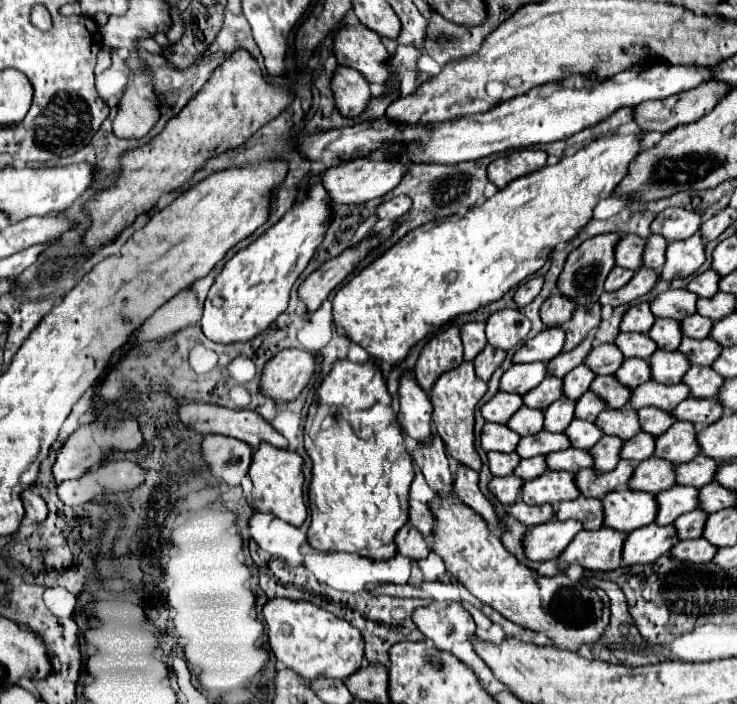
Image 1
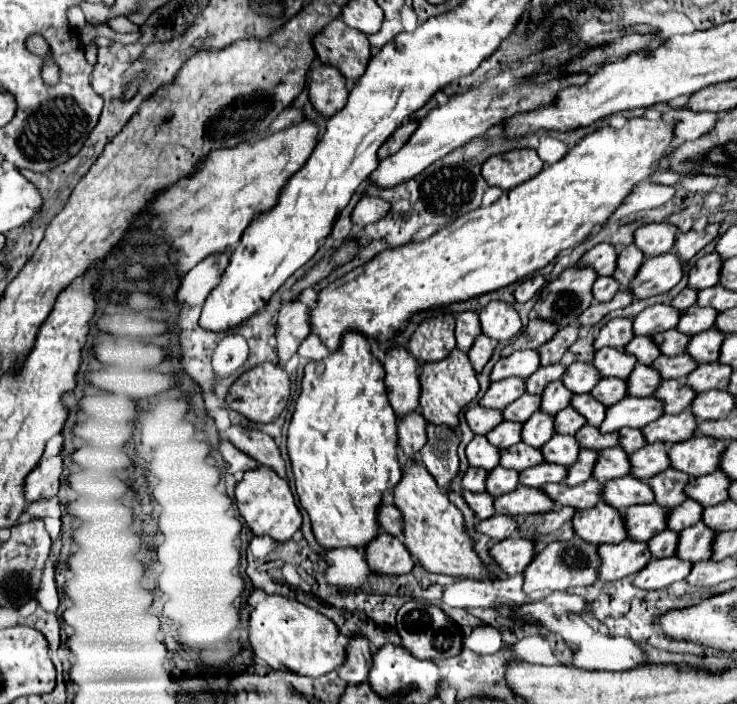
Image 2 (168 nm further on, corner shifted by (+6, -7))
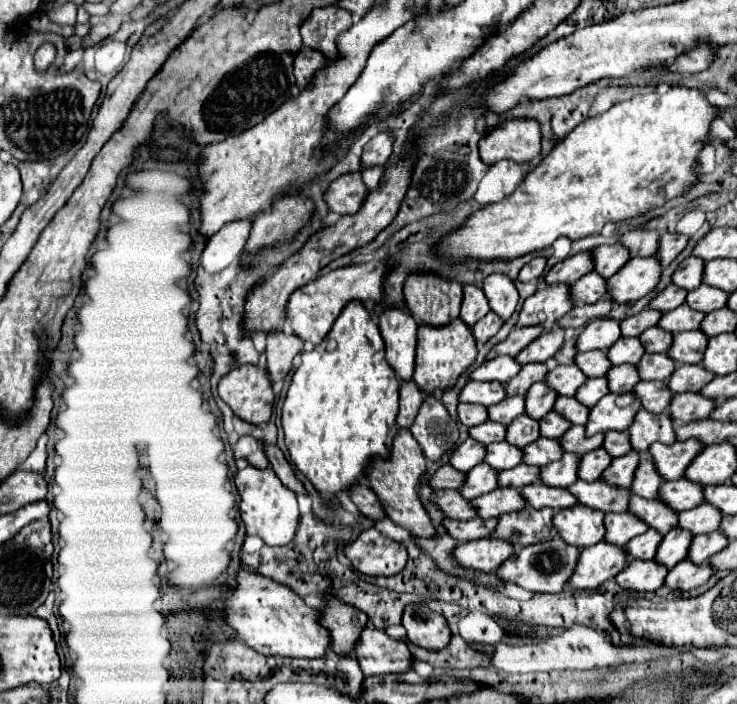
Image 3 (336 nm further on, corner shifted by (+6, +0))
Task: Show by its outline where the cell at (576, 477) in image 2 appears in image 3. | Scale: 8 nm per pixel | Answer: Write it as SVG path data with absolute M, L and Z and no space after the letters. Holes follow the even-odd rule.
M564 453L564 457L552 465L542 469L542 483L550 487L568 487L576 483L576 469L580 465L580 457L576 453Z

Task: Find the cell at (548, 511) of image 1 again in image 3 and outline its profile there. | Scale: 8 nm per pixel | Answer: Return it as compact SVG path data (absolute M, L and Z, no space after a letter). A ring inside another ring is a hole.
M474 517L474 519L468 519L468 521L446 519L444 527L448 529L448 533L454 539L464 543L464 541L488 537L488 533L492 533L492 529L496 527L496 521L500 521L500 519L482 519L482 517Z

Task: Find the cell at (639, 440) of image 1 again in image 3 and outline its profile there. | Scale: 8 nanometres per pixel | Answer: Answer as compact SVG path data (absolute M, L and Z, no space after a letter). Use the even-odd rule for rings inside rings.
M596 449L592 453L586 453L580 459L580 467L578 467L578 477L584 481L596 481L602 477L602 473L608 469L608 465L612 463L612 457L608 457L608 453L604 453L604 449Z

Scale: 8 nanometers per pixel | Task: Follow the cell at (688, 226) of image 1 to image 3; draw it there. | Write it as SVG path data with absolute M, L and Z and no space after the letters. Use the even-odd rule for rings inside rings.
M632 229L626 231L620 241L630 249L632 257L648 257L656 255L656 249L660 247L660 233L656 229Z

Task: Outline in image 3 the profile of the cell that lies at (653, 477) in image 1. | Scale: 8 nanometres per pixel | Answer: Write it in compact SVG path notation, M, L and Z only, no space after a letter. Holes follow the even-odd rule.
M604 479L586 483L586 481L576 481L574 485L568 487L570 493L574 493L580 503L600 509L604 513L624 513L628 511L628 501L632 497L630 489L616 489L614 485L608 485Z

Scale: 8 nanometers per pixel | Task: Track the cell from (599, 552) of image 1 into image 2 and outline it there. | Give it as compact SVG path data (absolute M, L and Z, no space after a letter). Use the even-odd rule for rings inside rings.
M580 538L568 542L552 542L542 552L534 554L532 562L524 568L524 592L542 592L542 590L568 590L574 586L590 586L596 582L598 554L594 544L584 544Z

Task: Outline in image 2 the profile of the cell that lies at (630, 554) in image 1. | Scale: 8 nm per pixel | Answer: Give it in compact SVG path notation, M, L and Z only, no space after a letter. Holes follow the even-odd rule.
M622 540L620 544L600 544L600 568L596 570L600 582L614 582L632 576L652 560L644 542Z

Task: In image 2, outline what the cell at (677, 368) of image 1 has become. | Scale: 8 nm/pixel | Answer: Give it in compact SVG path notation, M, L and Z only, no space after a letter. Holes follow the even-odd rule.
M636 364L626 384L628 384L628 396L652 396L656 384L660 384L660 376L656 376L656 372L652 372L650 366Z

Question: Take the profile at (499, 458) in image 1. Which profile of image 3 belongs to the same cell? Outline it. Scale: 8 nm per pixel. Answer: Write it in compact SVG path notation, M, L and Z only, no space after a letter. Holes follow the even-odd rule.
M444 465L440 467L434 477L432 477L432 489L440 491L440 489L460 489L460 485L464 485L464 471L452 469L452 465Z

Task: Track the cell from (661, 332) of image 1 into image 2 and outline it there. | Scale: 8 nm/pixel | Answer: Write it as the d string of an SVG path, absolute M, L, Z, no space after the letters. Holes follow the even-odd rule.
M636 336L632 338L626 346L624 346L624 352L636 356L636 360L644 366L650 366L658 356L660 356L660 350L656 348L656 344L652 344L652 338L644 338L644 336Z

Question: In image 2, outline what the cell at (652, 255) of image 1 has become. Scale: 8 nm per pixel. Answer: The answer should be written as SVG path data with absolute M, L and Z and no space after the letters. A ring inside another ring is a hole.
M626 246L620 250L618 260L616 260L616 270L612 274L614 280L618 280L622 286L628 286L632 280L632 274L638 272L640 264L644 262L644 258L640 256L640 250L636 246Z

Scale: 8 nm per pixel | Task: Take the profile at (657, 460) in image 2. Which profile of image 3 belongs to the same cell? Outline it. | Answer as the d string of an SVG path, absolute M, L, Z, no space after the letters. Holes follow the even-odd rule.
M626 453L624 457L612 459L610 467L604 473L604 479L618 487L628 487L632 483L632 473L636 471L636 465L640 465L640 453Z

